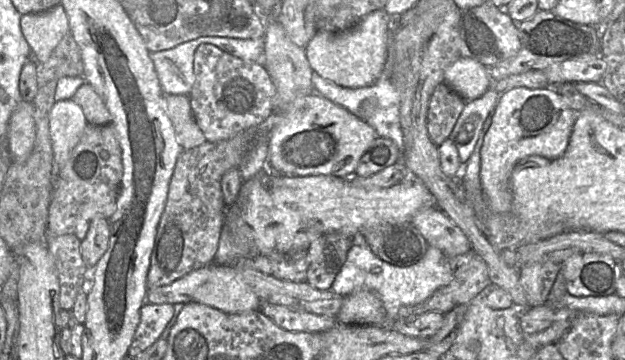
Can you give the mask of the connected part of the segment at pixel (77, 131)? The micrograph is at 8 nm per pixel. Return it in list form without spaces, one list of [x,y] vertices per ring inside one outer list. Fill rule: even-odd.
[[[73,100],[54,103],[50,112],[50,135],[55,180],[79,143],[88,125],[82,108]]]

